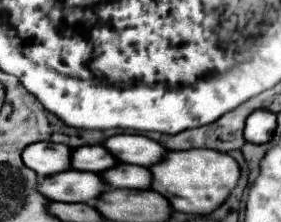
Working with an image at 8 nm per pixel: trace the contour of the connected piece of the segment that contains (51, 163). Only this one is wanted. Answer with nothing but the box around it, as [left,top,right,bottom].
[22,143,72,177]

